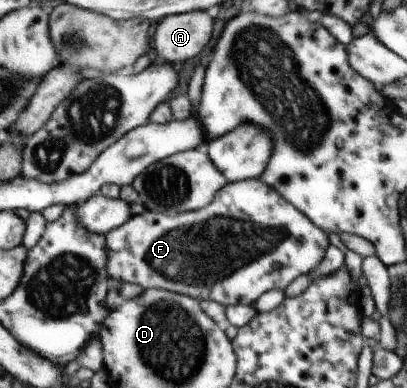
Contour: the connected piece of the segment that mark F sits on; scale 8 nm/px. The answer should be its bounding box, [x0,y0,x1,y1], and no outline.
[105,178,330,307]

